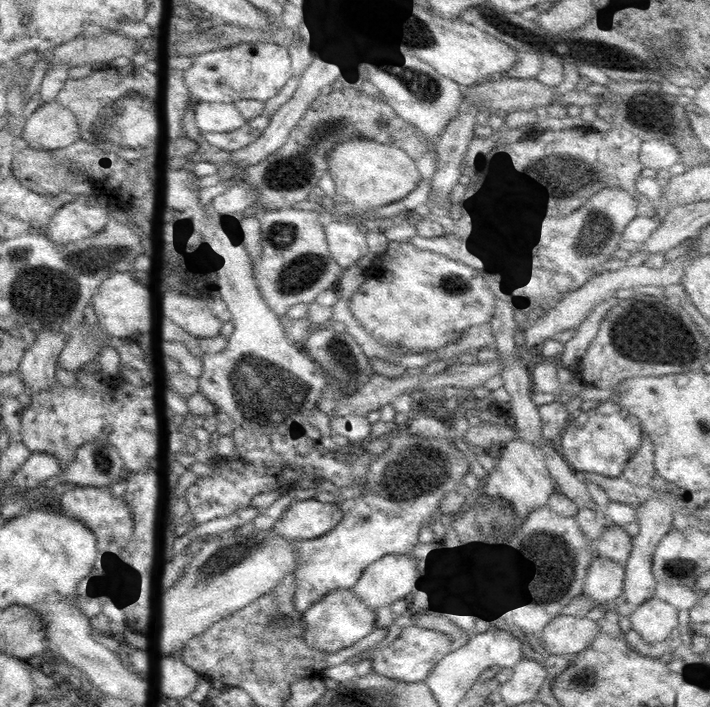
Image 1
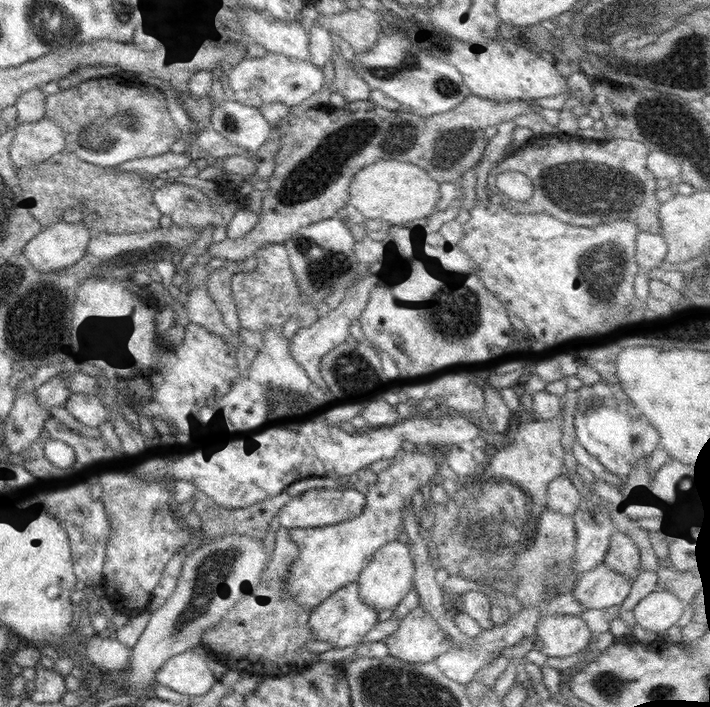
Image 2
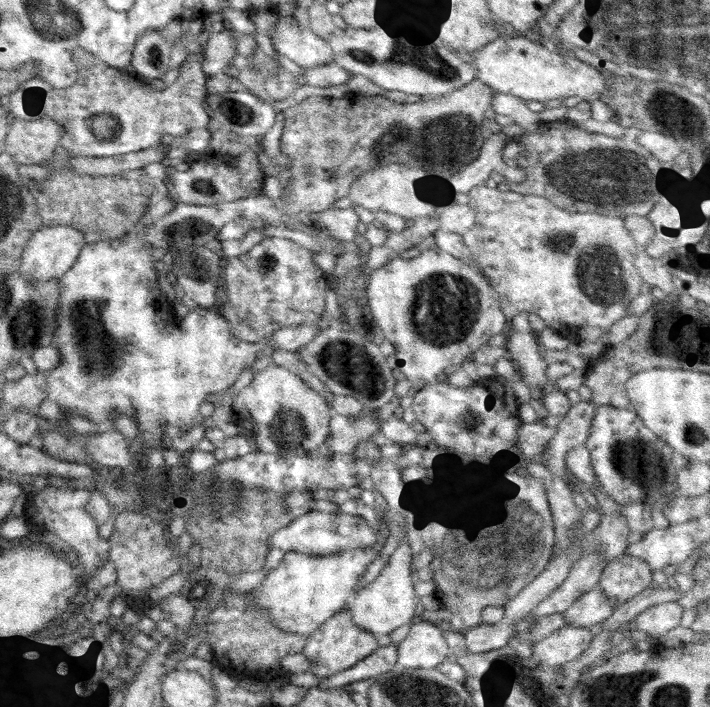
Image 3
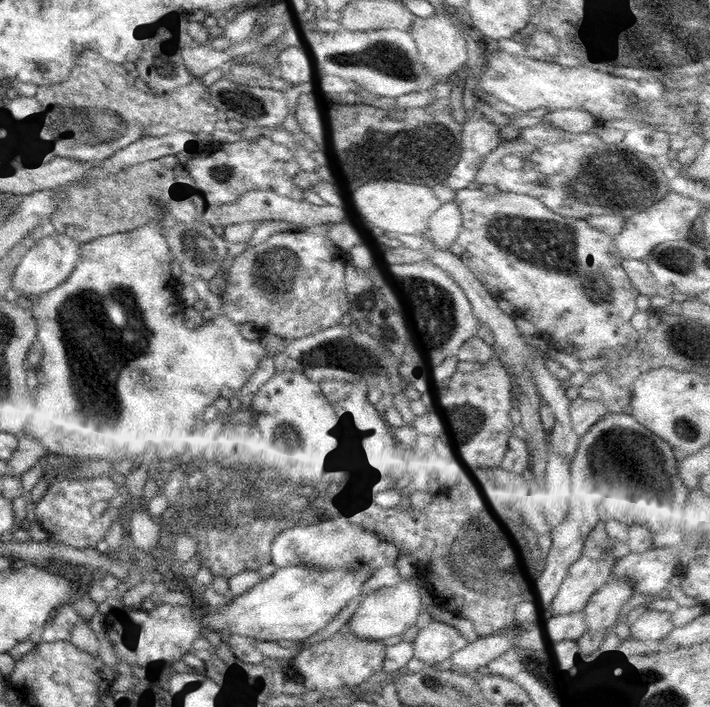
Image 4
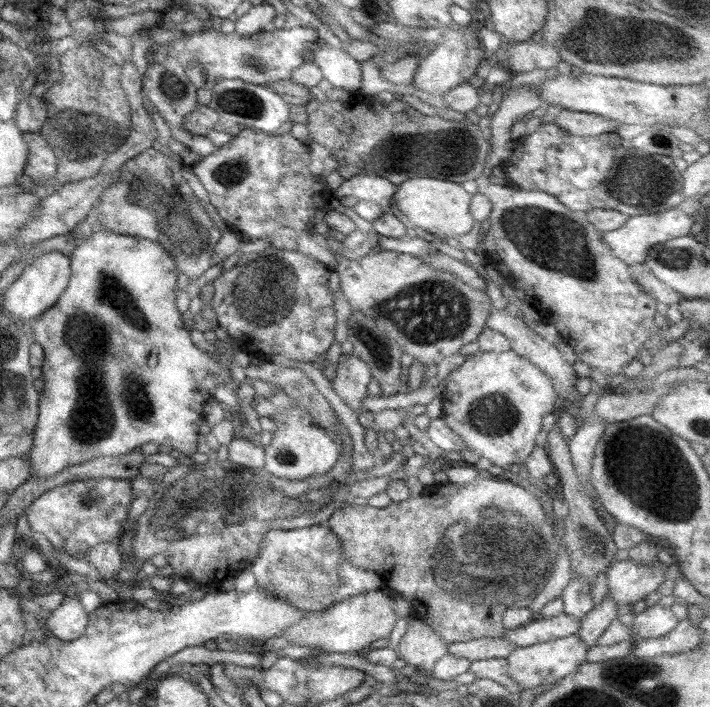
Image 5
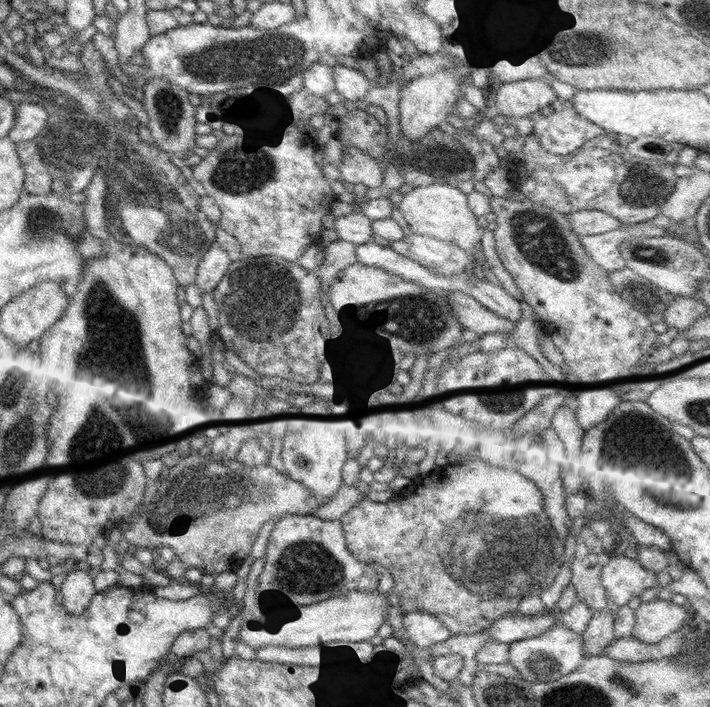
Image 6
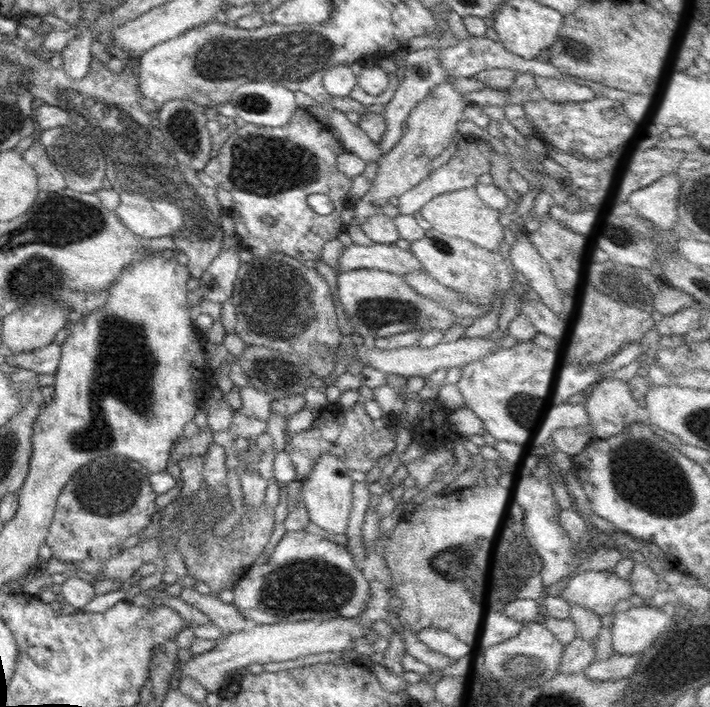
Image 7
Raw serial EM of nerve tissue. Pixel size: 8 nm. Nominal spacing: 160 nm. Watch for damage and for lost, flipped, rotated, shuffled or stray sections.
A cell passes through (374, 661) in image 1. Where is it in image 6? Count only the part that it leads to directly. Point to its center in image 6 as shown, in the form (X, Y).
(424, 630)

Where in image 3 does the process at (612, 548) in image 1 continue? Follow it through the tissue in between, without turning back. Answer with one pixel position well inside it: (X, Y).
(625, 577)

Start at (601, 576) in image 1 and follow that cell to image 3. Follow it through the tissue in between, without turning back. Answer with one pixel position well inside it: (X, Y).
(592, 608)

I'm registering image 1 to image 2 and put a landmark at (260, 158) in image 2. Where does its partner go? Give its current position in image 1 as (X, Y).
(245, 147)

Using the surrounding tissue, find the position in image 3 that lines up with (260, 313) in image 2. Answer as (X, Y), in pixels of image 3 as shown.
(257, 299)

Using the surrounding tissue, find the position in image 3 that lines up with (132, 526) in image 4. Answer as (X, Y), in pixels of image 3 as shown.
(120, 527)

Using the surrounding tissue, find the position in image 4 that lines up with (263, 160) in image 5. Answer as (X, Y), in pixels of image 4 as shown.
(271, 153)

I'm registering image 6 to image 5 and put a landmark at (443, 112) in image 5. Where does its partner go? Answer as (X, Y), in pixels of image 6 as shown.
(437, 118)

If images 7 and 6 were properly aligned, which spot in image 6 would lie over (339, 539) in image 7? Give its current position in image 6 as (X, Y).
(336, 525)

